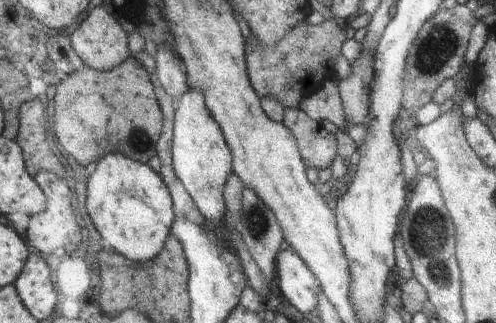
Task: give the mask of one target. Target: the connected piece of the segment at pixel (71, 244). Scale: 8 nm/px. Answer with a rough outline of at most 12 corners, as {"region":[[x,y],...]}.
{"region":[[53,172],[36,179],[49,209],[31,216],[28,239],[43,254],[77,250],[85,236],[76,190]]}

